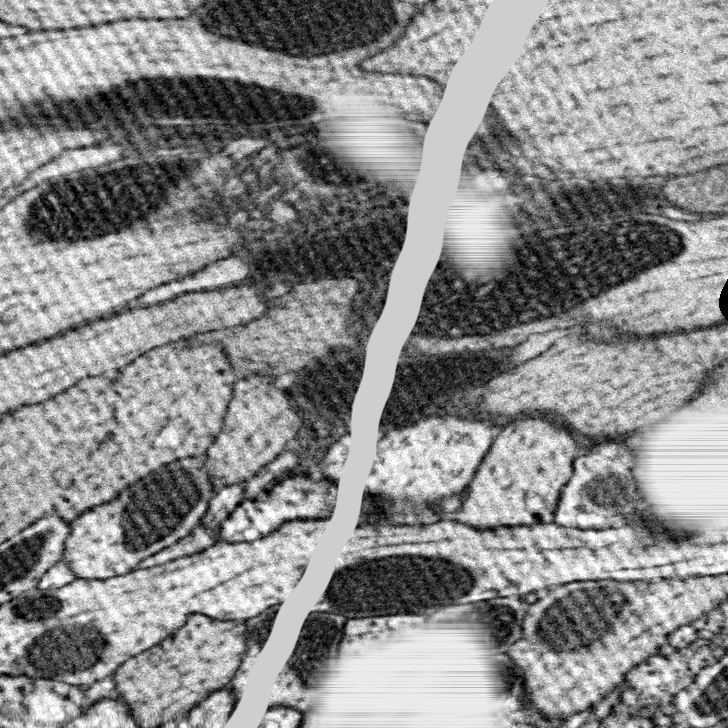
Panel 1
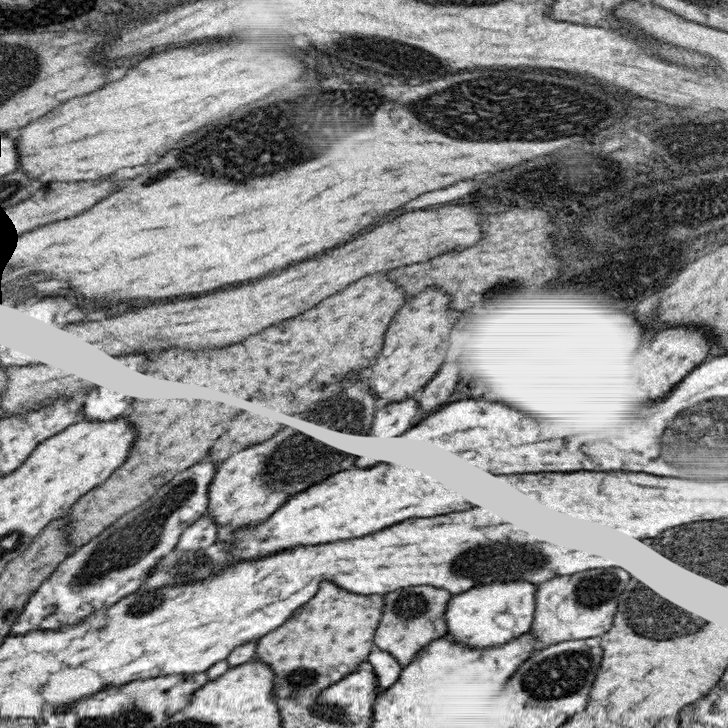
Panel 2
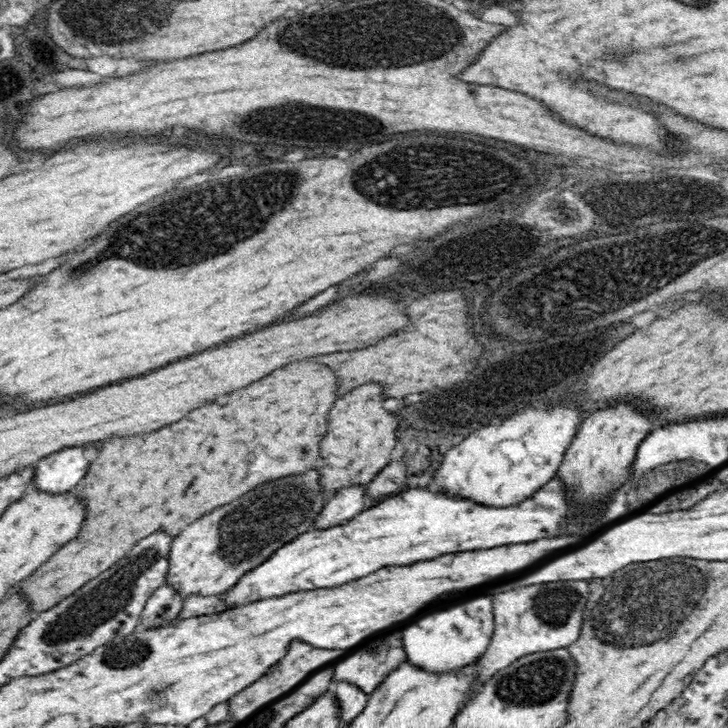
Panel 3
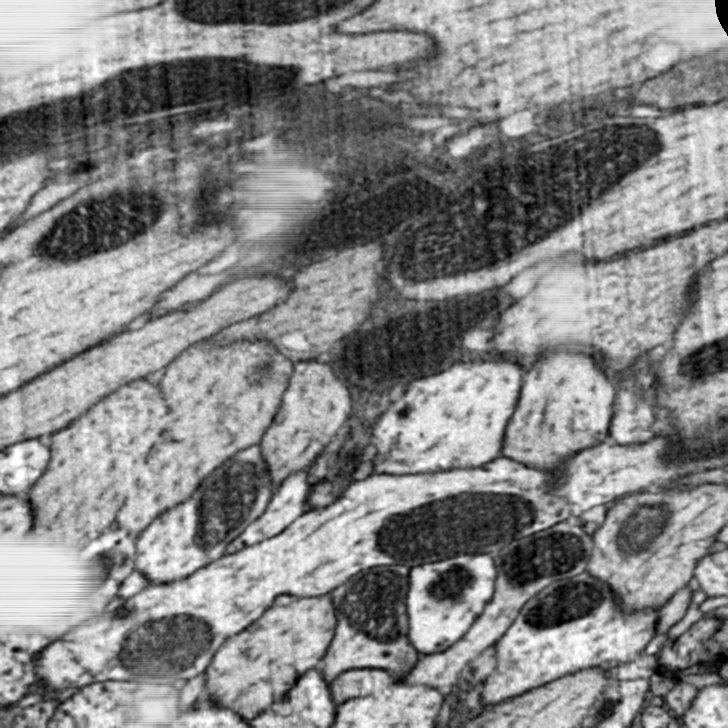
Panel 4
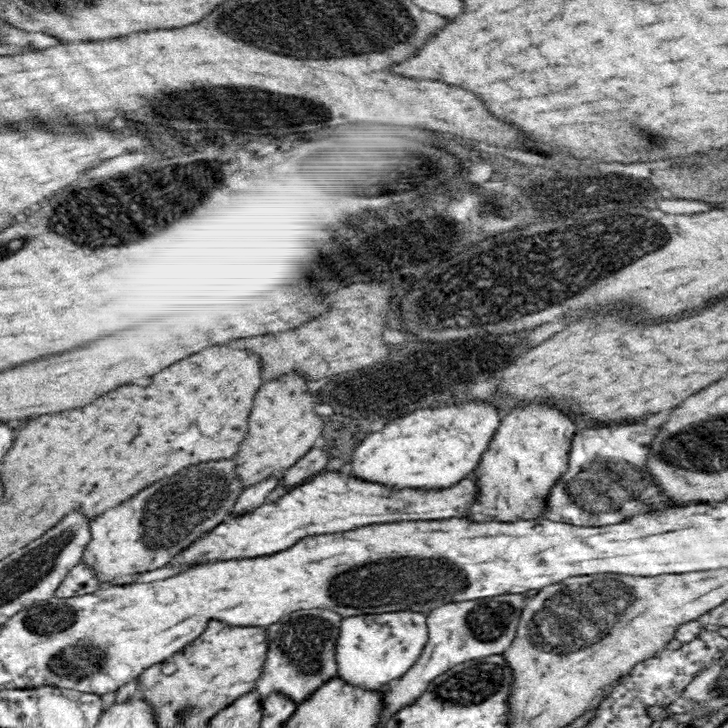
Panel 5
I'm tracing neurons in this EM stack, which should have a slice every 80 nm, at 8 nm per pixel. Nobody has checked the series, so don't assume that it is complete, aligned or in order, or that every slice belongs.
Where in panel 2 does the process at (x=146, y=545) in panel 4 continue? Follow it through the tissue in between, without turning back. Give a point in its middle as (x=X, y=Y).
(x=250, y=485)

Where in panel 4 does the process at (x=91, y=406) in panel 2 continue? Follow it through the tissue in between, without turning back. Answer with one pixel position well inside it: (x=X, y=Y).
(x=9, y=472)

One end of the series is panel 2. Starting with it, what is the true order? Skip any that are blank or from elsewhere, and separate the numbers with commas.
2, 3, 5, 1, 4

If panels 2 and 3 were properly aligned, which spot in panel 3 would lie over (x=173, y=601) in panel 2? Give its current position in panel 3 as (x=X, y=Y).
(x=151, y=654)

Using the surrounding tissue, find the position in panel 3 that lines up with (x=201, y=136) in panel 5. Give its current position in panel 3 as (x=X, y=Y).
(x=254, y=154)

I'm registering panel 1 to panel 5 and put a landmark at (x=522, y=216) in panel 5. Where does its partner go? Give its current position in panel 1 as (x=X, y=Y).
(x=540, y=224)

